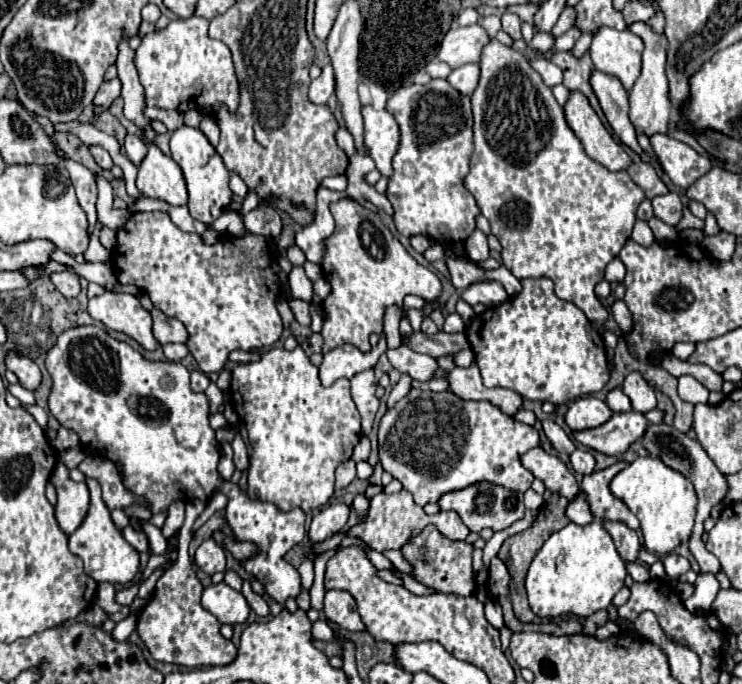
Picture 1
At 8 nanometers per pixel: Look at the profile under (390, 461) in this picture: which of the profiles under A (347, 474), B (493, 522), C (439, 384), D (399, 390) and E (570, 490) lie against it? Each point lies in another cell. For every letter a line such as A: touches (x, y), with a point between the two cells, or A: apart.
A: apart
B: touches (480, 482)
C: touches (428, 390)
D: touches (400, 399)
E: touches (523, 465)

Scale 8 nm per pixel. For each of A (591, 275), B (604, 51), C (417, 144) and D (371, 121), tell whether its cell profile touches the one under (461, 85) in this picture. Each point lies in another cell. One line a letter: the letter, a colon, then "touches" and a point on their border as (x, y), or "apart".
A: touches (478, 79)
B: apart
C: touches (457, 89)
D: apart

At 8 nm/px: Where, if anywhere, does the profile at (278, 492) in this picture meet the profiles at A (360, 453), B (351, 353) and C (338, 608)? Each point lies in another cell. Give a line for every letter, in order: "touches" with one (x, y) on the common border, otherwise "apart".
A: touches (354, 446)
B: touches (332, 383)
C: apart

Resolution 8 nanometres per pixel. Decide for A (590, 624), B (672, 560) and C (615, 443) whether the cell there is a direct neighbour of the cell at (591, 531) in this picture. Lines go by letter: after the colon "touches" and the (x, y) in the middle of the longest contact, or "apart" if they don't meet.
A: touches (593, 613)
B: apart
C: apart

